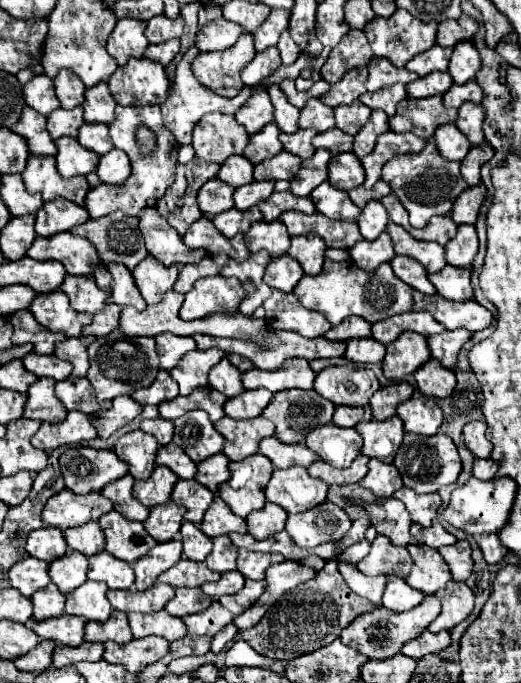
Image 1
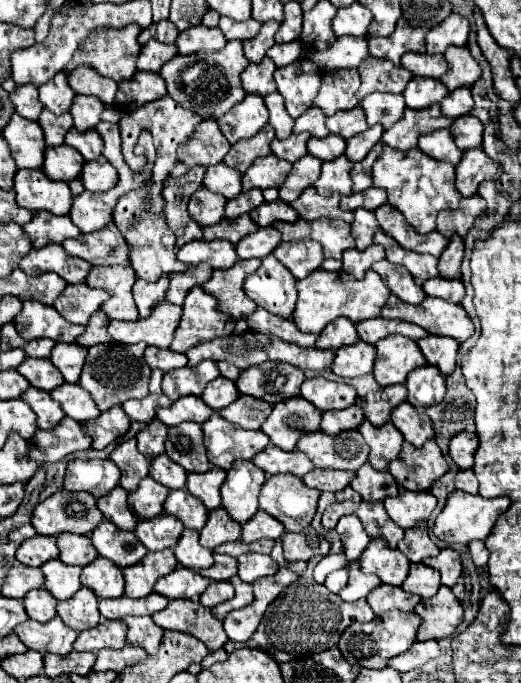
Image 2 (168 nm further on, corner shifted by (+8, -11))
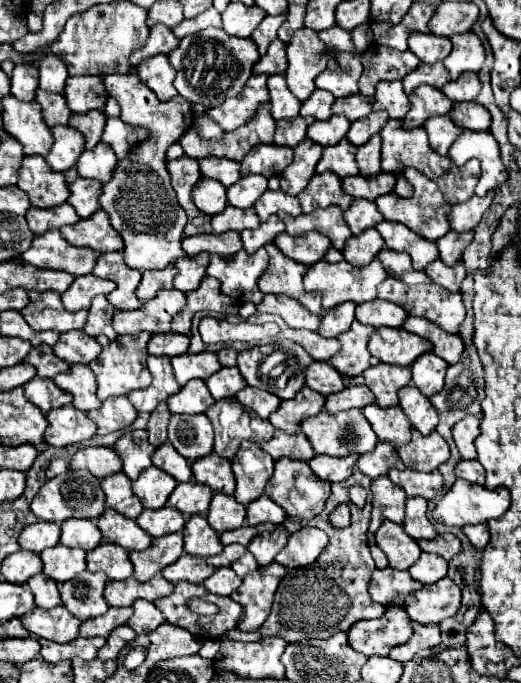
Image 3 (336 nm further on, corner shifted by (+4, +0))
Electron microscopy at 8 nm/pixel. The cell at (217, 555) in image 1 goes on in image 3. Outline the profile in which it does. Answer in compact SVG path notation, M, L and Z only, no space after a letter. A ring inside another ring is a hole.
M227 545L219 555L213 555L213 557L207 557L207 563L213 565L213 567L229 567L233 565L239 557L243 557L245 553L245 547L243 545Z

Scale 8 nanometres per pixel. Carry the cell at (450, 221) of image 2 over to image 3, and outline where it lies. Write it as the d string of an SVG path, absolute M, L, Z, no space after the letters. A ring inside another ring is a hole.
M487 193L485 197L477 197L473 195L471 199L467 199L465 203L453 205L449 211L451 217L451 229L457 233L463 231L471 231L479 225L479 221L483 219L485 211L491 207L493 203L493 193Z

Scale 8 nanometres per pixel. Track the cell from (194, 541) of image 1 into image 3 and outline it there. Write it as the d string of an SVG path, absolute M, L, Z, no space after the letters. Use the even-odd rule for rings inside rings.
M191 515L183 527L183 539L185 539L185 553L209 557L219 555L223 551L223 545L219 541L219 535L209 527L205 515Z

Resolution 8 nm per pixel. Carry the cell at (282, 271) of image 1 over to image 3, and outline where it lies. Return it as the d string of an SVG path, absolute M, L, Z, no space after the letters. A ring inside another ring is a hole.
M267 243L265 249L269 253L269 265L263 271L263 277L259 277L259 289L263 293L287 295L299 301L309 313L323 315L321 295L319 293L313 295L303 289L303 275L307 267L299 265L297 261L291 261L289 257L283 257L275 243Z

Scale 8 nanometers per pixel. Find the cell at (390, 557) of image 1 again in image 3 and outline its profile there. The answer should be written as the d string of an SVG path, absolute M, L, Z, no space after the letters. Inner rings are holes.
M383 521L383 525L375 533L375 543L387 555L391 569L405 571L421 555L419 545L403 531L401 525L393 525L391 521Z

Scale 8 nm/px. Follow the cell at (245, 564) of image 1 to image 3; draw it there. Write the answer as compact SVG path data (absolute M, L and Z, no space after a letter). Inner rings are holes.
M279 525L279 527L275 527L273 533L255 537L255 541L251 541L251 543L247 545L247 551L253 553L253 557L257 559L257 563L259 563L261 567L263 567L263 565L269 565L269 563L273 563L275 555L285 547L287 537L289 537L287 531Z

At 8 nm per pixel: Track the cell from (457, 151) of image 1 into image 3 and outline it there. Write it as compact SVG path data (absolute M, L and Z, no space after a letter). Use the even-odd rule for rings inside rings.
M431 117L425 125L425 131L429 135L431 147L439 153L439 155L447 155L449 147L455 143L455 139L463 133L463 129L455 127L453 121L449 117Z

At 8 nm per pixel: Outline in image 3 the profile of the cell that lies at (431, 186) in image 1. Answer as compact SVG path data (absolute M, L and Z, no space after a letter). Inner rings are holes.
M389 119L387 121L387 125L381 131L381 139L383 139L381 171L395 173L397 179L403 179L403 169L407 169L407 167L417 169L419 173L427 175L431 181L435 181L439 185L439 189L441 189L447 205L463 203L463 201L467 201L473 195L473 189L475 189L477 179L479 179L479 173L481 173L481 167L479 167L479 161L477 159L471 159L465 165L457 167L457 165L453 165L453 161L449 157L439 157L439 153L435 153L429 147L427 133L425 133L423 127L405 131L401 127L401 121L397 121L397 119Z

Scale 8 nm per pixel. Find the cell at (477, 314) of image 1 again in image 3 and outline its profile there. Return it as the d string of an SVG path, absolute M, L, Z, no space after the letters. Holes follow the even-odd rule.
M387 277L381 285L379 285L379 299L383 301L391 301L399 307L403 307L407 311L407 315L413 315L413 317L423 317L423 319L429 319L433 323L437 323L439 327L443 327L447 333L459 333L459 325L463 323L465 319L465 307L463 307L463 301L461 301L461 293L451 293L435 283L423 283L423 285L415 285L415 287L409 287L405 285L403 281L395 279L395 277Z

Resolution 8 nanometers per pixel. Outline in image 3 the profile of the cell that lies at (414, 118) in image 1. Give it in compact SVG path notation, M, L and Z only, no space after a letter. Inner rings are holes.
M427 85L417 87L409 95L409 103L411 107L403 119L403 129L421 127L429 117L435 117L435 115L447 115L453 105L453 101L449 101L449 97L445 97L439 89L433 89Z

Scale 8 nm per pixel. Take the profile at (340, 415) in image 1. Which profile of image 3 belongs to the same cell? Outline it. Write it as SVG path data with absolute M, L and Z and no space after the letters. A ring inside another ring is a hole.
M349 385L343 391L333 393L325 399L325 411L339 413L347 409L363 409L371 403L375 403L375 395L367 389L367 385Z

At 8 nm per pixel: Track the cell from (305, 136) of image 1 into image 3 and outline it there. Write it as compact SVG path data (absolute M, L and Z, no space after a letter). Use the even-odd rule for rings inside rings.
M295 117L289 121L277 121L277 129L275 129L275 145L285 145L295 149L295 145L299 145L305 139L307 127L313 123L315 119L311 117Z

